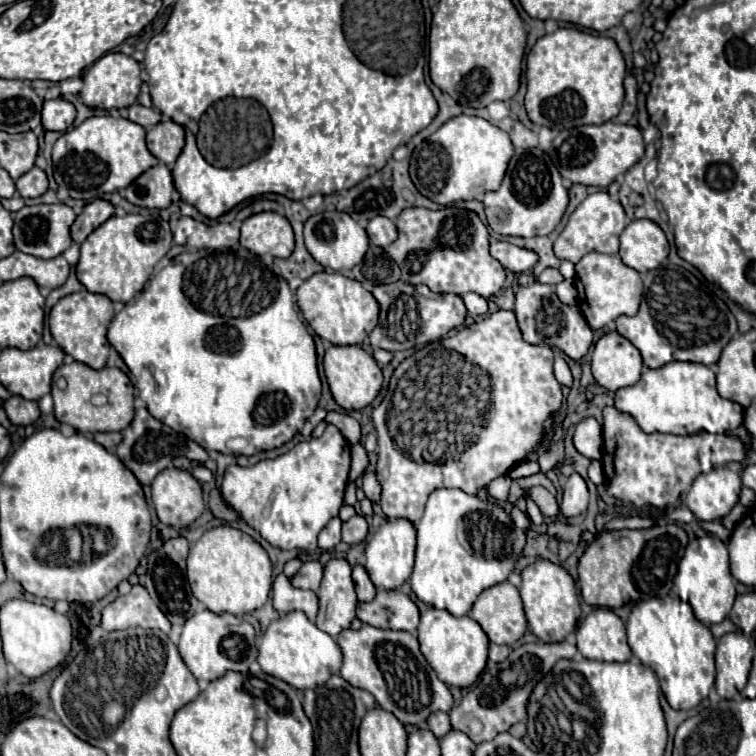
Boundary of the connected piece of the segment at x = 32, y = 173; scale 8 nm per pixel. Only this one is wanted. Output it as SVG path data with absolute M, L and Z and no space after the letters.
M33 166L15 182L15 186L23 198L37 198L47 190L47 174L41 168Z

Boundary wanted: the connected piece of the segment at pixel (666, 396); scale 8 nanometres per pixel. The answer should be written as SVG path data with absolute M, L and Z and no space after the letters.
M673 360L663 368L645 368L641 380L633 386L621 388L615 392L615 408L621 412L629 412L643 432L663 432L663 434L697 434L699 430L707 430L711 434L727 434L733 432L743 422L743 408L731 400L723 400L715 388L715 374L705 364L695 362L679 362Z

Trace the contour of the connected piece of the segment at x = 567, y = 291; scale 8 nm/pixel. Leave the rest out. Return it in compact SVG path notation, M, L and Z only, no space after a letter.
M563 280L557 284L557 296L559 300L563 300L563 304L575 304L577 296L575 296L575 284L573 280Z

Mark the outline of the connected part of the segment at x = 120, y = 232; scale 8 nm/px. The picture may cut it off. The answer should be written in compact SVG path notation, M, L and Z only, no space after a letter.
M125 214L111 216L81 244L81 258L77 264L79 282L95 294L105 294L113 302L129 302L145 286L157 262L169 252L173 234L169 222L159 214Z

